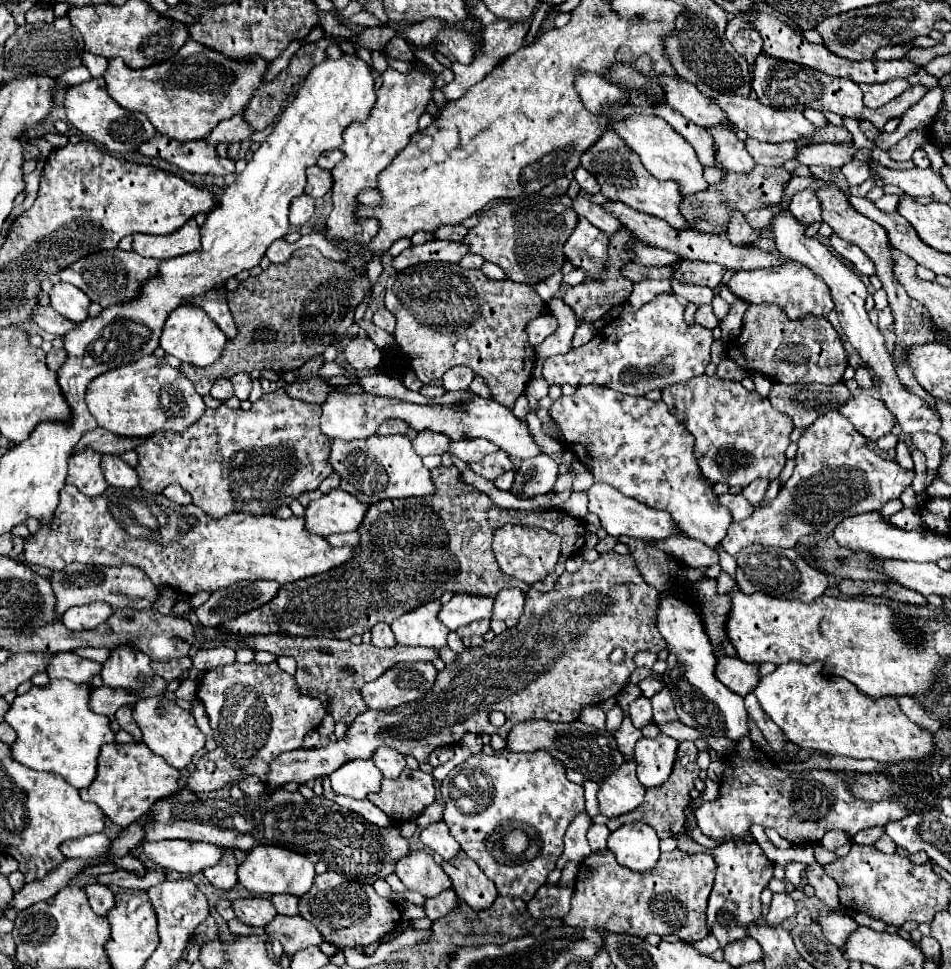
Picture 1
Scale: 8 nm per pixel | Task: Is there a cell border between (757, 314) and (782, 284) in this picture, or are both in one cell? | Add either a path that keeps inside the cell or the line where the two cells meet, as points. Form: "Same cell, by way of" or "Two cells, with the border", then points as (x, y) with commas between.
Two cells, with the border (748, 304), (778, 305), (787, 314), (789, 319), (800, 319), (808, 314), (827, 318)

